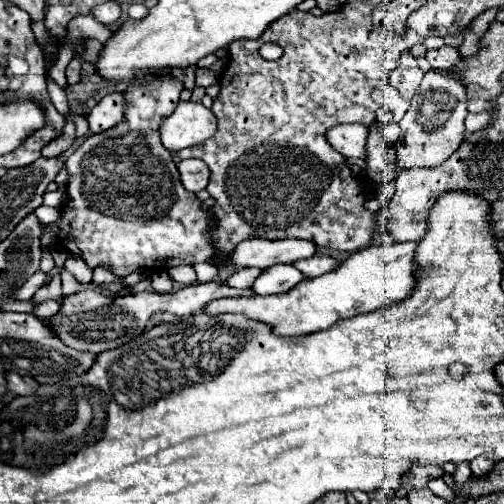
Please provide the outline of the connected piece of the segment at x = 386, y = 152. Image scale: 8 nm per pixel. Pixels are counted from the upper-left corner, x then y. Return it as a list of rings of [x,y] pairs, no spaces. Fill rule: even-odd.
[[[374,121],[368,129],[370,129],[370,137],[366,143],[368,175],[380,183],[392,181],[394,179],[394,159],[396,159],[394,145],[384,141],[380,121]]]

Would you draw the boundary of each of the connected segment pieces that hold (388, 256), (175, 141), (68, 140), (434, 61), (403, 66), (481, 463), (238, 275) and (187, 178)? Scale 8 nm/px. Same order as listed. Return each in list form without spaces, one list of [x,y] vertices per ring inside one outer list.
[[[416,241],[410,243],[394,243],[394,245],[378,245],[364,247],[352,253],[338,269],[324,273],[316,279],[302,279],[294,289],[282,295],[254,295],[254,297],[232,297],[232,299],[214,299],[210,301],[202,313],[206,315],[224,315],[238,313],[246,319],[256,319],[272,327],[272,331],[280,337],[294,335],[310,335],[316,331],[324,331],[332,327],[336,321],[354,317],[358,313],[382,309],[386,305],[394,305],[396,301],[406,299],[418,281],[418,273],[414,273],[414,249]]]
[[[180,101],[174,113],[164,119],[160,133],[164,147],[178,153],[184,147],[210,139],[216,133],[216,117],[202,103]]]
[[[66,125],[62,135],[54,141],[50,141],[44,149],[42,149],[42,157],[60,157],[62,153],[66,153],[76,141],[76,129],[74,125]]]
[[[444,45],[444,47],[440,47],[440,49],[428,51],[428,53],[426,53],[426,59],[428,59],[428,63],[430,63],[434,69],[450,69],[450,67],[454,67],[454,65],[460,61],[460,55],[458,55],[458,49],[456,49],[456,47]]]
[[[404,51],[400,55],[400,63],[392,73],[392,85],[398,89],[402,99],[412,99],[418,93],[420,81],[424,77],[424,71],[418,67],[414,55],[410,51]]]
[[[480,455],[480,457],[476,457],[472,463],[470,463],[470,467],[472,467],[472,471],[476,473],[476,475],[486,475],[488,471],[490,471],[490,465],[492,465],[492,459],[490,457],[486,457],[486,455]]]
[[[240,269],[236,271],[232,277],[228,277],[228,285],[236,287],[236,289],[242,289],[242,287],[252,287],[254,279],[262,273],[262,269]]]
[[[186,159],[178,163],[178,171],[182,177],[182,185],[192,191],[198,193],[202,189],[206,189],[208,185],[208,177],[210,177],[210,169],[206,163],[202,163],[200,159]]]

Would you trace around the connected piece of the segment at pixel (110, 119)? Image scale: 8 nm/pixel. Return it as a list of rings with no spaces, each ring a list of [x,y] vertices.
[[[112,91],[108,93],[88,115],[88,123],[90,123],[90,131],[92,133],[104,133],[106,129],[118,125],[124,117],[126,111],[126,99],[124,99],[124,91]]]

